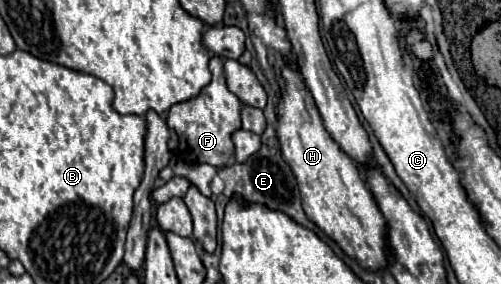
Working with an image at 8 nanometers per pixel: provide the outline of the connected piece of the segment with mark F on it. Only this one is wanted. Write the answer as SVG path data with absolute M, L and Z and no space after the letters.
M211 57L209 71L213 75L211 83L201 89L199 97L191 97L191 101L181 101L179 105L173 105L167 111L167 125L179 135L181 153L187 153L187 161L223 167L233 155L231 133L241 127L241 101L227 89L221 57Z

